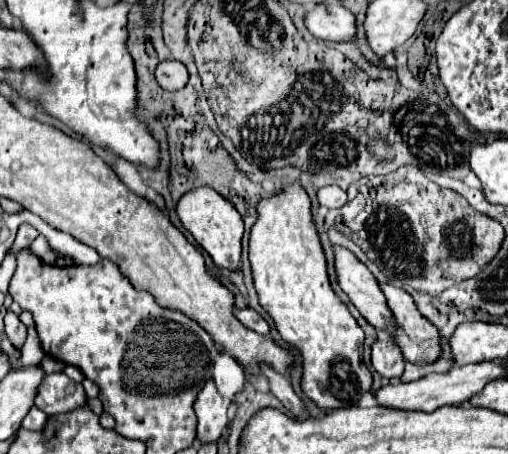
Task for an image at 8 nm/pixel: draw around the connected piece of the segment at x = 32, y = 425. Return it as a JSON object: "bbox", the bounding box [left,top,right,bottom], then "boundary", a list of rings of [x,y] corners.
{"bbox":[23,407,47,431],"boundary":[[[33,407],[33,409],[27,413],[27,417],[23,419],[23,427],[25,427],[25,429],[31,429],[31,431],[43,429],[45,423],[47,423],[47,415],[45,415],[41,409],[37,409],[37,407]]]}

